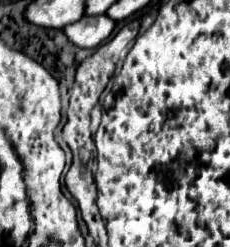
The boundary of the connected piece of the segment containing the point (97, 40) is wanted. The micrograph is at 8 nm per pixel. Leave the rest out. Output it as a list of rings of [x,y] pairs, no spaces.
[[[83,16],[79,22],[73,22],[63,28],[63,34],[71,44],[79,48],[97,48],[105,42],[115,28],[115,22],[109,16]]]

